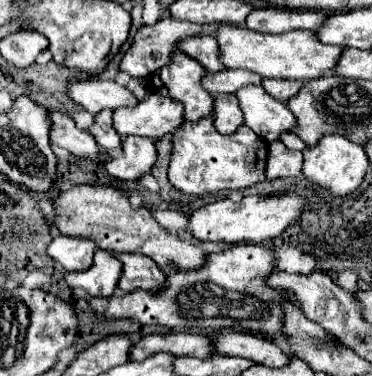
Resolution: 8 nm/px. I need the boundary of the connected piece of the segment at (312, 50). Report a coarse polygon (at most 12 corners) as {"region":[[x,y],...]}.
{"region":[[314,30],[216,32],[226,68],[264,78],[314,80],[332,72],[342,46]]}

